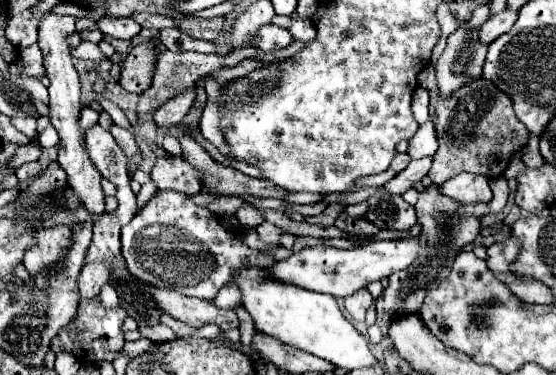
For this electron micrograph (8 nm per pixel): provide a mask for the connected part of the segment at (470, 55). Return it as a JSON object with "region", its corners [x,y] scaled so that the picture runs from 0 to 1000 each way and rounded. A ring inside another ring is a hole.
{"region":[[[835,64],[806,101],[802,133],[784,165],[784,213],[788,251],[809,256],[824,235],[838,229],[838,219],[863,208],[867,176],[874,160],[874,128],[860,107],[860,80],[845,80]]]}

